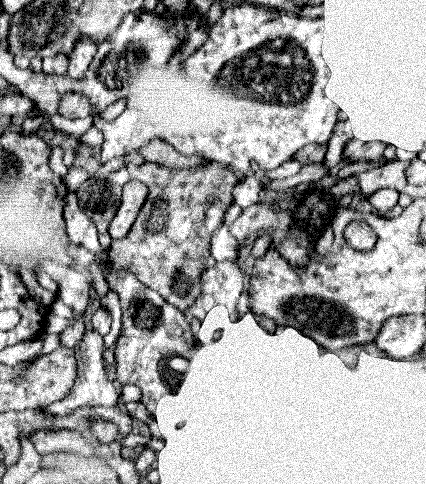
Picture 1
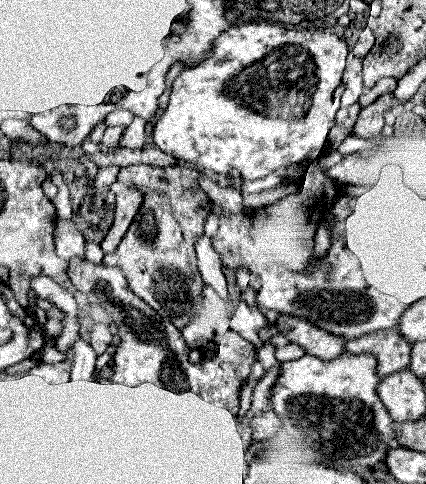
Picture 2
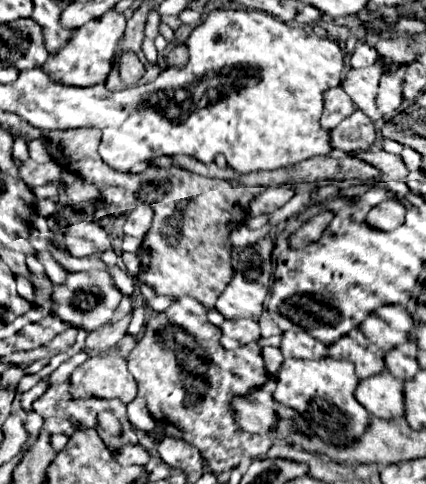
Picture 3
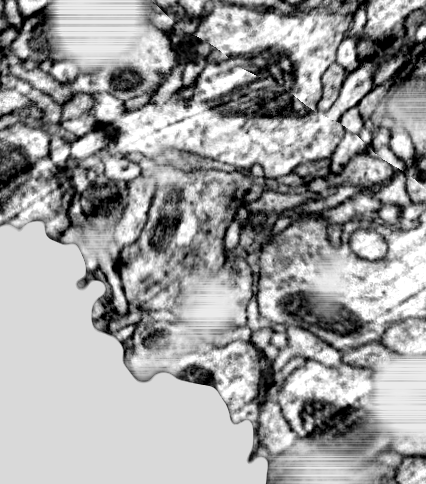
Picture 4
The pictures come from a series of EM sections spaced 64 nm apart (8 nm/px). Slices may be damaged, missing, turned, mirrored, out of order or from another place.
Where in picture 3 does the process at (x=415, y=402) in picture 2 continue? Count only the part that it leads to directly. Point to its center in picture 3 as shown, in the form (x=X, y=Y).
(x=383, y=397)

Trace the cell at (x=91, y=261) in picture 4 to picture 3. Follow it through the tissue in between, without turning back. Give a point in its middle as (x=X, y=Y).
(x=85, y=239)

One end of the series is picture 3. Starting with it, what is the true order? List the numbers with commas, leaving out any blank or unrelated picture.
3, 4, 1, 2

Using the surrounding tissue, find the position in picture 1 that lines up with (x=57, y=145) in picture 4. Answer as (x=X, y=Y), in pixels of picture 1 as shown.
(x=52, y=146)

